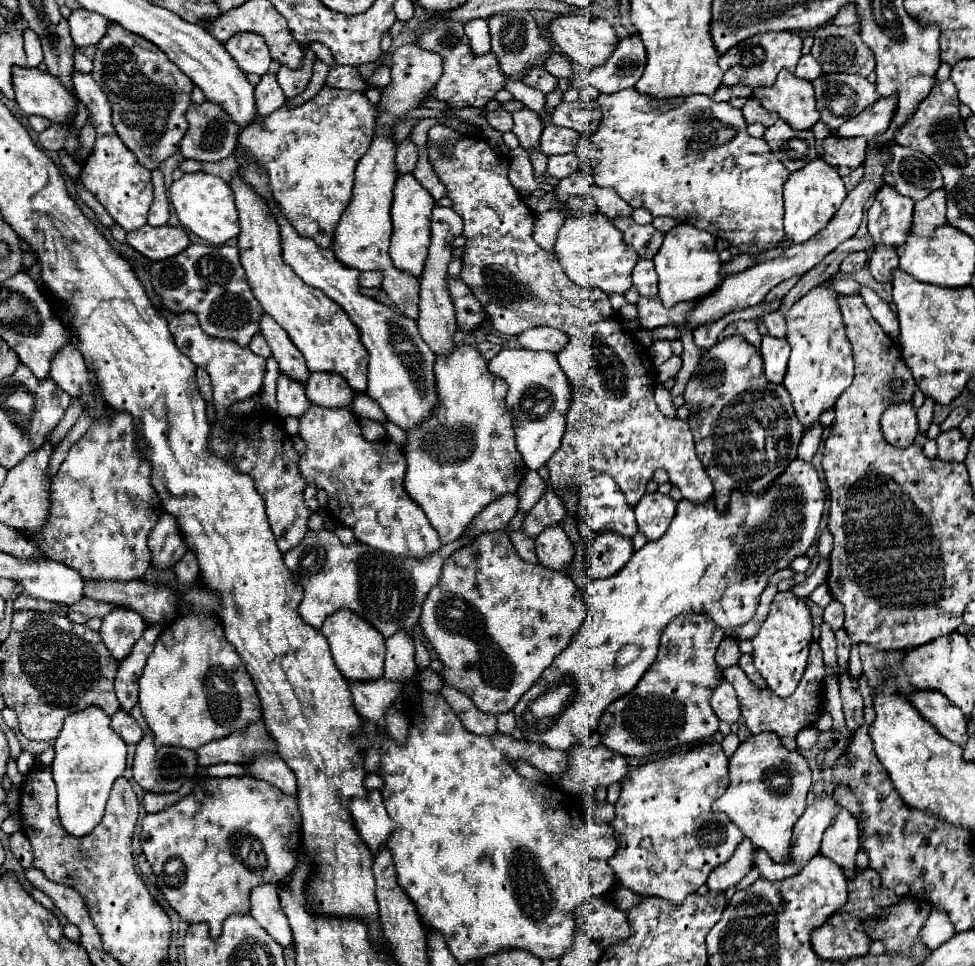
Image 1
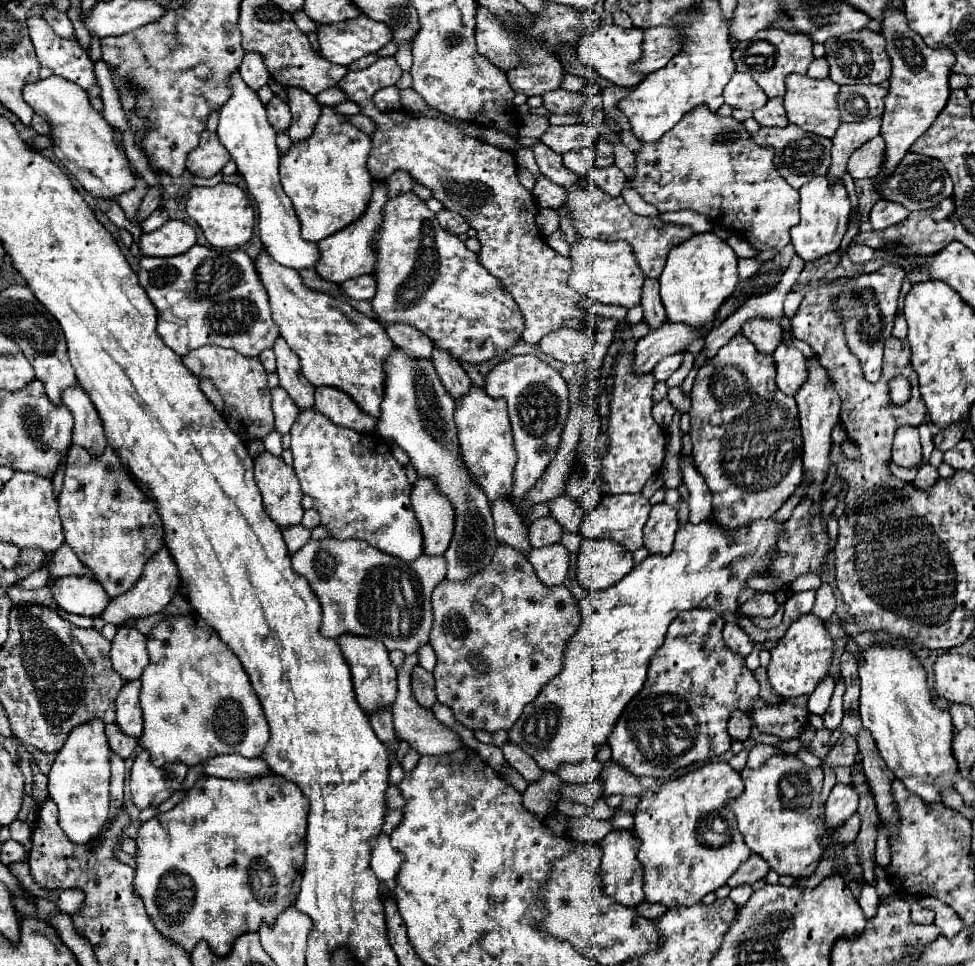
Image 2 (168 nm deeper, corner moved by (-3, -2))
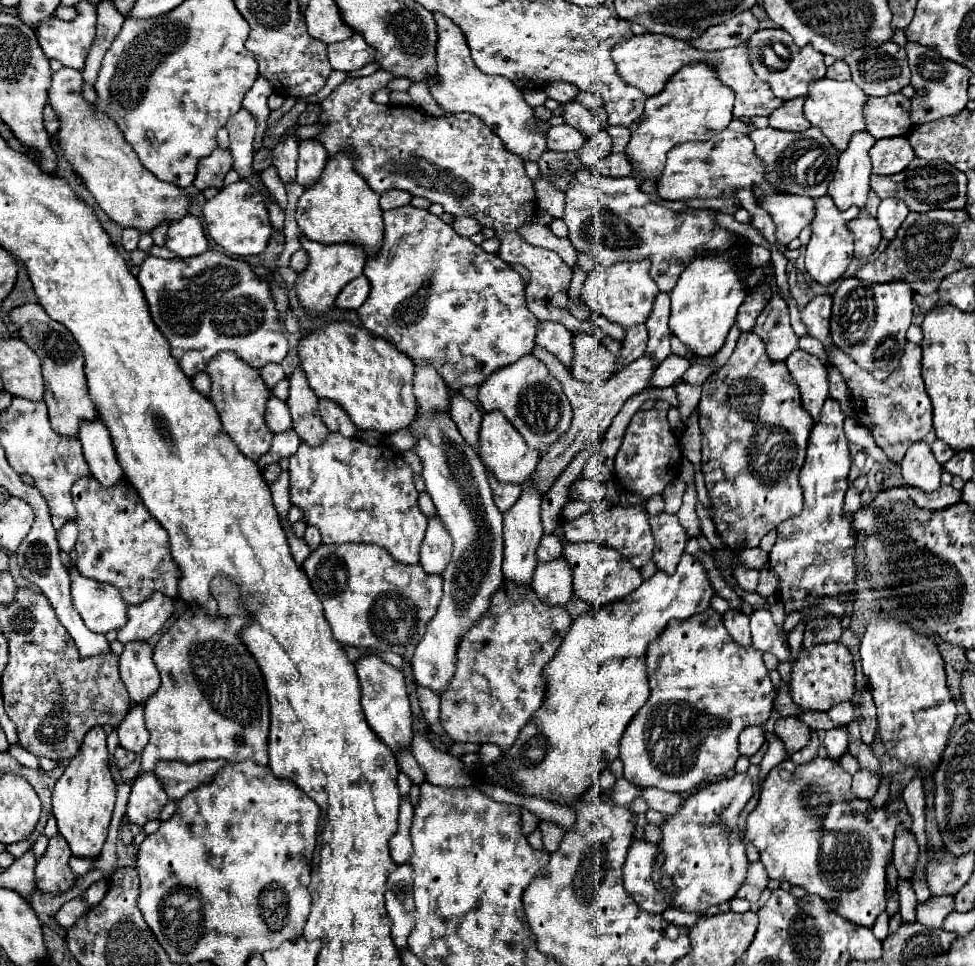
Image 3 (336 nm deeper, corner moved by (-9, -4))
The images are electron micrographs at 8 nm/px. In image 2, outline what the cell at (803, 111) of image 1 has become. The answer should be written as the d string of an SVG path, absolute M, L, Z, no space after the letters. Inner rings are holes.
M790 74L786 76L786 94L784 94L784 108L788 114L788 120L796 126L800 126L806 132L832 138L836 128L840 126L838 118L838 106L836 106L836 94L838 84L834 84L830 78L826 80L814 80L804 74Z

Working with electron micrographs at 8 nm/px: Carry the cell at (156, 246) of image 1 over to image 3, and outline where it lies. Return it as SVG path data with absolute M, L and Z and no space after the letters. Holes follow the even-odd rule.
M184 216L178 222L172 222L168 228L166 248L176 252L180 258L198 256L208 250L208 240L204 234L204 226L196 216Z

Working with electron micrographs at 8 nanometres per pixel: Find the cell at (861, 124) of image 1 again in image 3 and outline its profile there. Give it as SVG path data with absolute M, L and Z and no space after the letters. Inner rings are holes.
M860 132L852 136L846 152L840 154L838 168L834 172L832 184L828 186L828 196L834 200L838 210L866 204L872 174L868 150L874 146L874 142L876 140L868 132Z

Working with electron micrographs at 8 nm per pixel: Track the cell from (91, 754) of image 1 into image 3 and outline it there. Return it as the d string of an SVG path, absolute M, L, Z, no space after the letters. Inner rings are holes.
M94 726L84 742L80 752L70 760L64 776L56 782L52 794L54 818L58 822L58 832L68 842L72 856L78 858L98 858L100 850L106 842L112 810L116 800L116 784L108 766L108 750L106 750L106 734L100 726Z

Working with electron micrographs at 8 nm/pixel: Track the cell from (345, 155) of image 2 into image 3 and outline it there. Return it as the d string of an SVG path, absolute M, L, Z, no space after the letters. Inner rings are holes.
M338 152L338 156L330 156L326 162L326 168L320 176L320 180L312 186L306 188L304 194L298 200L296 208L296 222L298 228L314 242L320 244L360 244L366 250L366 256L374 256L384 240L384 222L382 222L382 210L378 206L378 198L364 180L360 180L360 174L352 168L352 158L344 152Z

